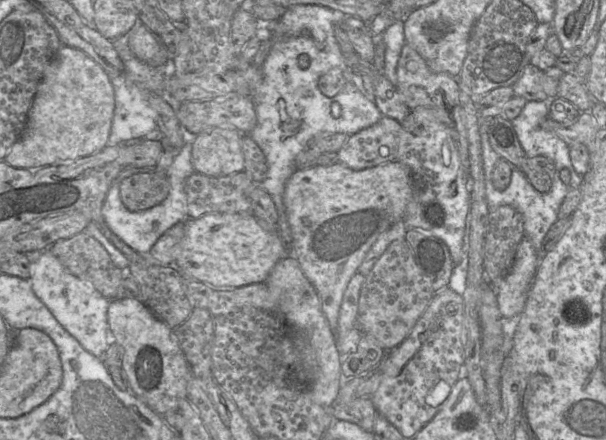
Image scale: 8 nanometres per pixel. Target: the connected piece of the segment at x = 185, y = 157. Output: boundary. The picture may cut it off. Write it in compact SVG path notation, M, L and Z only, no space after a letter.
M188 136L185 144L177 151L173 164L168 170L169 194L163 202L155 207L139 212L130 211L122 202L120 196L120 183L123 179L114 181L110 186L102 207L102 216L108 228L136 252L149 255L152 247L165 231L188 218L185 183L188 177L195 172L191 161L191 153L192 137Z

